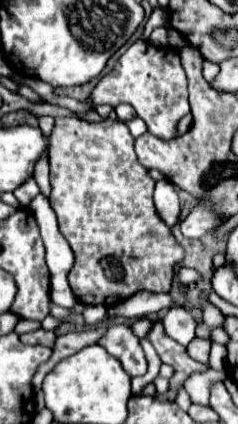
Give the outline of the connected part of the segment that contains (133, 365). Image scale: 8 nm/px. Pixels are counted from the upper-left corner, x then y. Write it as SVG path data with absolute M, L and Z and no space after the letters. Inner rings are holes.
M115 325L107 329L107 333L97 341L97 345L101 345L103 349L107 349L107 353L119 359L123 369L131 377L145 375L147 361L145 361L139 339L131 333L129 325Z

